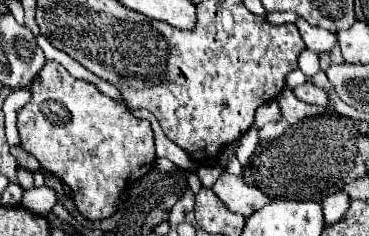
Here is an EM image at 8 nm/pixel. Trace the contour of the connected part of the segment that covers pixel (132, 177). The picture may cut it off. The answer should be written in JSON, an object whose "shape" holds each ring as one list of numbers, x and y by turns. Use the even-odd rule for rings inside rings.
{"shape":[[46,60,30,92,30,102,18,110,20,146,70,188,74,206,84,218,110,218,124,190,154,168,156,148,150,122,136,118,124,102,98,92,94,84,72,78,62,64,52,60]]}

